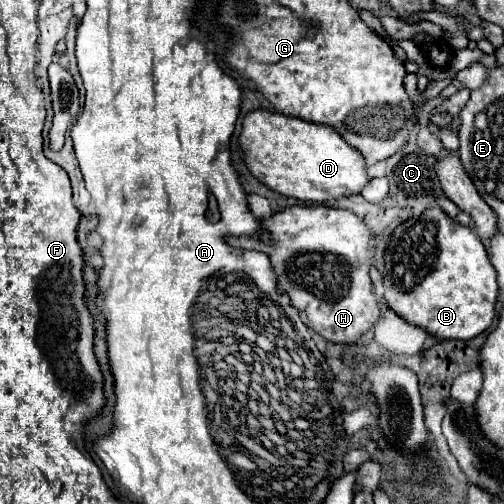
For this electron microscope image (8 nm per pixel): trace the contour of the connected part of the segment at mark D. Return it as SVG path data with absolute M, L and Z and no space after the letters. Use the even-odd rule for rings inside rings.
M258 108L244 116L238 140L242 160L254 178L274 192L302 202L322 204L340 196L358 194L370 180L360 152L350 148L336 130L322 124L310 124L300 118Z

